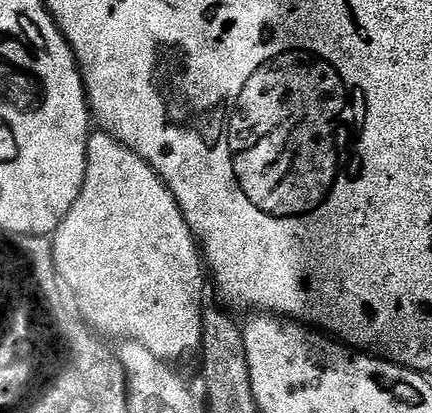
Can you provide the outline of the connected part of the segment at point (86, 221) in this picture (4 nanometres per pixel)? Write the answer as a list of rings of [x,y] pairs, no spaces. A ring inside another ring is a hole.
[[[105,131],[91,132],[86,142],[86,173],[82,177],[82,190],[78,192],[78,198],[74,200],[74,205],[66,213],[62,224],[52,234],[58,241],[58,269],[62,269],[62,277],[66,277],[66,281],[70,281],[70,285],[74,285],[74,289],[78,289],[78,301],[82,301],[82,309],[86,309],[86,317],[90,317],[90,321],[94,321],[94,325],[98,325],[98,329],[106,329],[106,333],[134,333],[134,337],[146,337],[145,344],[150,345],[150,349],[154,349],[154,353],[166,353],[171,359],[182,357],[185,353],[190,353],[193,349],[196,351],[203,348],[203,318],[204,308],[202,309],[202,273],[204,277],[204,258],[200,252],[200,246],[194,239],[194,232],[188,227],[188,223],[184,219],[180,211],[176,199],[168,191],[168,187],[154,174],[153,167],[146,161],[142,161],[134,154],[131,149],[124,147],[118,142],[111,133]]]

